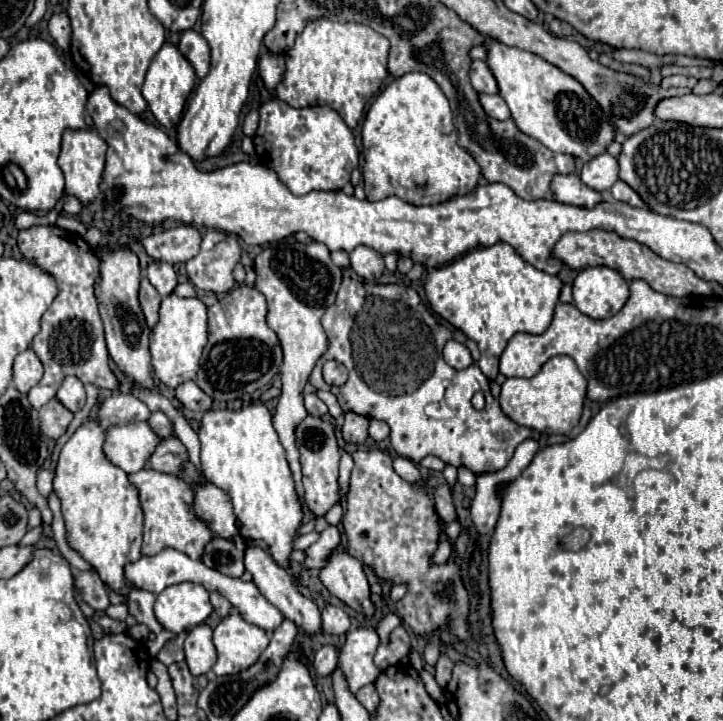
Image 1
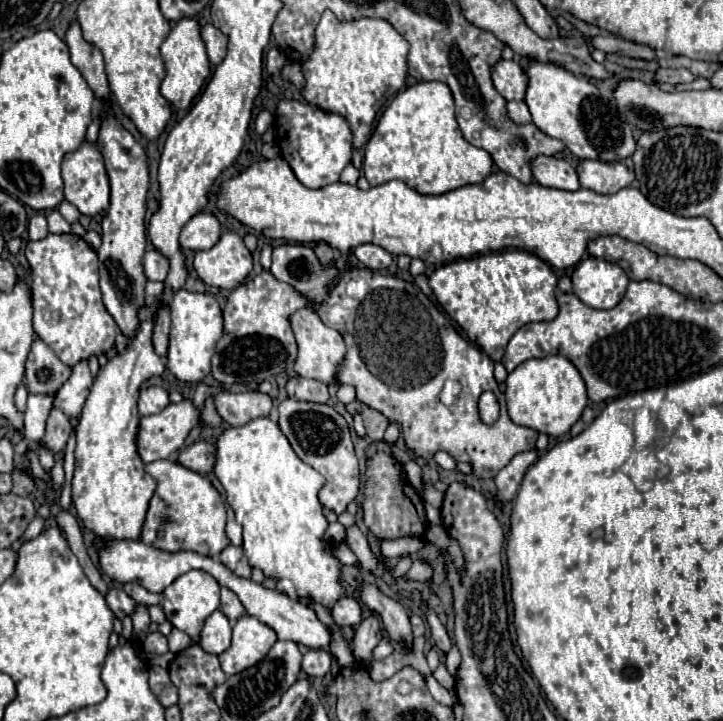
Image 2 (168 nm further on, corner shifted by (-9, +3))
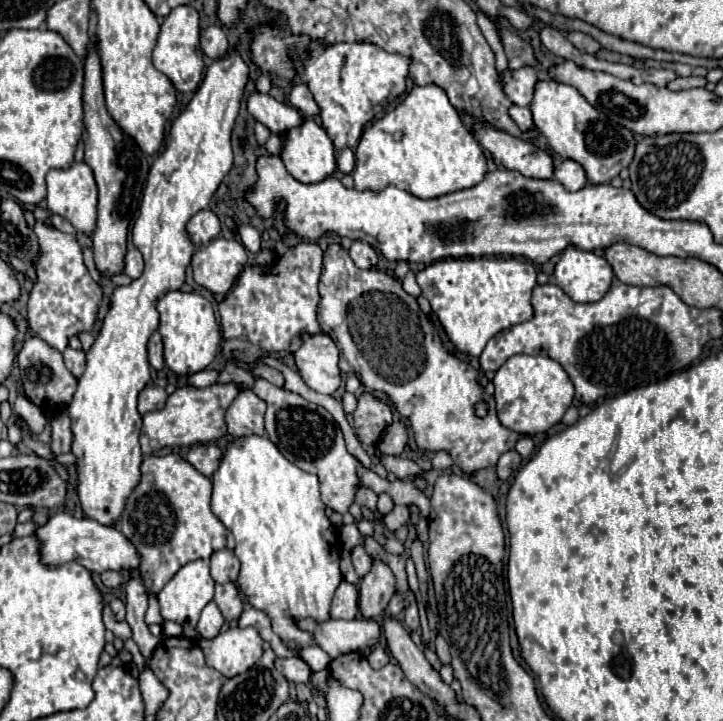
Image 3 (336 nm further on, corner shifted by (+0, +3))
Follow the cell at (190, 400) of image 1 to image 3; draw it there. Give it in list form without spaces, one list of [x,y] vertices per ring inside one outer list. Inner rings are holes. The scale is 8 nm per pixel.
[[[240,390],[240,394],[232,400],[226,410],[226,426],[232,436],[246,434],[264,434],[264,412],[266,404],[252,390]]]

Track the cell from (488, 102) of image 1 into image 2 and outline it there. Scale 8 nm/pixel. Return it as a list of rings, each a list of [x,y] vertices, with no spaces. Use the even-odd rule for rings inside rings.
[[[507,102],[507,110],[509,110],[509,118],[515,124],[529,124],[531,122],[531,112],[525,102]]]

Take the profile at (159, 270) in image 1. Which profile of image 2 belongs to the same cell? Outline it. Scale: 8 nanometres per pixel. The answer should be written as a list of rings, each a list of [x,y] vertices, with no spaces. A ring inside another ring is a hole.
[[[149,250],[145,252],[143,256],[143,270],[145,270],[145,276],[147,280],[157,280],[157,282],[163,282],[167,272],[169,272],[169,262],[155,250]]]

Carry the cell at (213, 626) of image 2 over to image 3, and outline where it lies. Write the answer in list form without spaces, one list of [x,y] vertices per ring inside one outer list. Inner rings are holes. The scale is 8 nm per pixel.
[[[214,602],[206,604],[206,608],[202,610],[200,614],[200,620],[198,620],[198,632],[204,640],[212,640],[220,634],[220,628],[224,624],[224,618],[218,610],[218,606]]]

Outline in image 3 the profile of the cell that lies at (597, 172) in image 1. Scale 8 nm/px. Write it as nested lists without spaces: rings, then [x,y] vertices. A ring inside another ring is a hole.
[[[564,160],[556,170],[554,170],[554,178],[570,192],[576,192],[584,186],[588,186],[588,178],[586,178],[586,172],[584,168],[574,162],[574,160]]]

